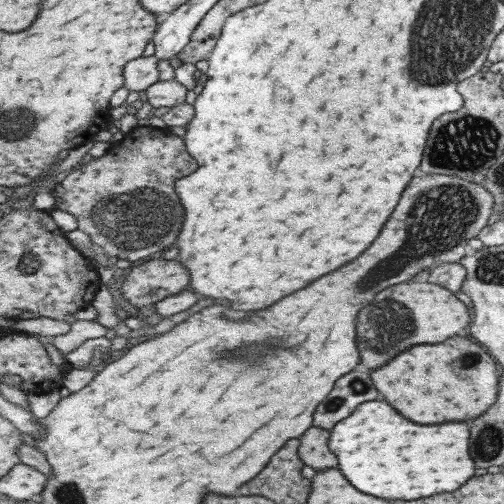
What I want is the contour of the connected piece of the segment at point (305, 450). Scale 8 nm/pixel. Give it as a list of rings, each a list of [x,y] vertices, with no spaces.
[[[312,428],[312,432],[306,432],[301,438],[299,453],[306,466],[311,466],[317,472],[327,468],[338,468],[336,456],[328,450],[328,438],[330,438],[328,430]]]

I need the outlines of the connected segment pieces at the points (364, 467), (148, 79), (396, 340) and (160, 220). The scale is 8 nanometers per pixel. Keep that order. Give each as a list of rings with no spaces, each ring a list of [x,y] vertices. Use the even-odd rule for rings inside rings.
[[[384,400],[362,402],[348,418],[332,428],[332,448],[340,456],[340,470],[360,492],[386,500],[418,500],[454,492],[474,476],[470,458],[470,430],[466,422],[420,426],[400,416]]]
[[[154,54],[143,56],[134,60],[132,64],[128,64],[128,76],[125,86],[132,92],[148,91],[151,86],[154,86],[154,84],[160,81],[160,61],[161,58]]]
[[[426,282],[395,284],[382,290],[368,308],[364,308],[364,316],[360,316],[362,336],[360,348],[364,348],[364,366],[370,370],[386,364],[392,356],[414,344],[436,344],[444,342],[450,336],[464,333],[469,328],[469,309],[460,302],[451,290],[440,285]],[[410,312],[410,320],[408,320]]]
[[[138,126],[125,135],[122,142],[114,144],[103,156],[74,169],[53,192],[56,194],[55,206],[78,217],[78,230],[92,236],[92,242],[99,245],[108,256],[132,262],[144,260],[152,254],[167,250],[178,242],[186,220],[186,208],[180,202],[176,184],[180,178],[194,174],[200,166],[186,166],[194,158],[188,152],[187,140],[176,136],[168,128]]]

